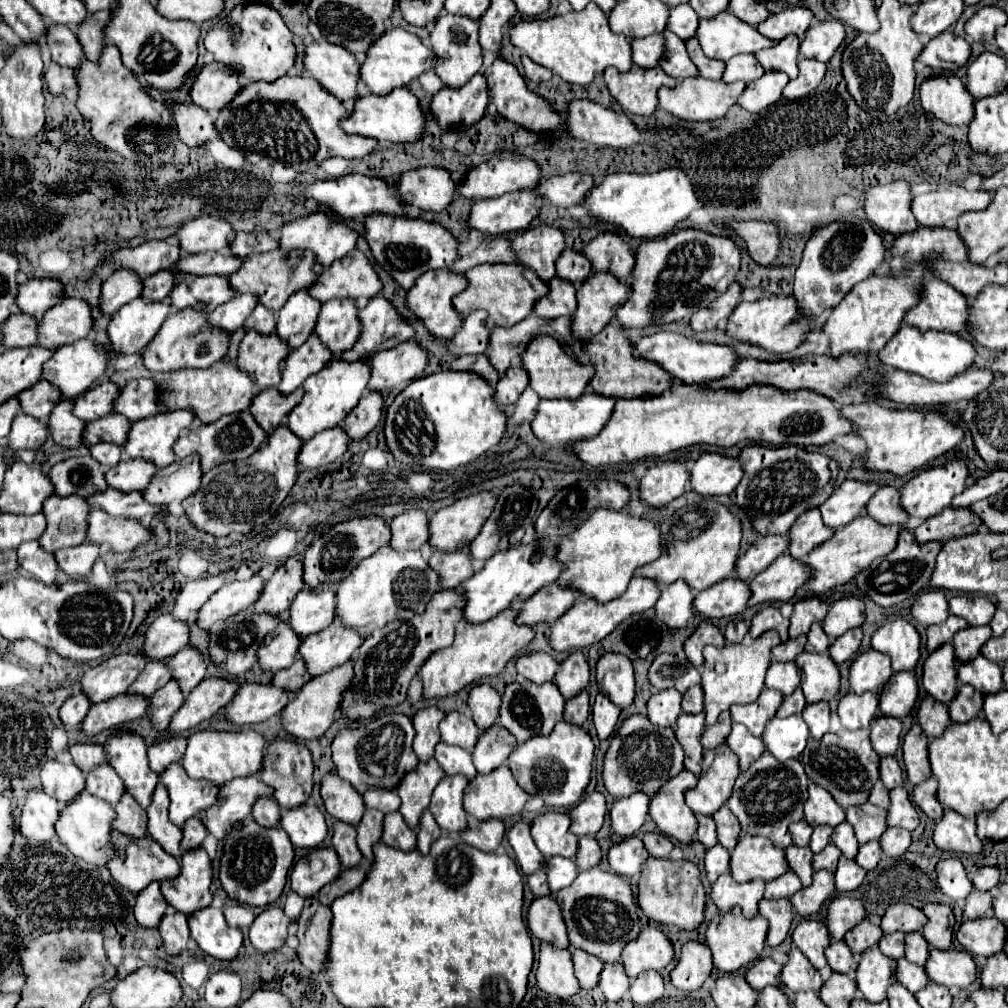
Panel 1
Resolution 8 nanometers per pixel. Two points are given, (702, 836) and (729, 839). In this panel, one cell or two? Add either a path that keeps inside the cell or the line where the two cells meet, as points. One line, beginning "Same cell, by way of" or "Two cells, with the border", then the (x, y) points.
Two cells, with the border (712, 816), (716, 824), (718, 843)

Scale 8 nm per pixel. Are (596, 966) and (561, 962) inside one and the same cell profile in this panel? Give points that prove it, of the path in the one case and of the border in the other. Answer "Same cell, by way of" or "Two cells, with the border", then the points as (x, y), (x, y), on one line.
Two cells, with the border (571, 949), (575, 976), (577, 977), (581, 992)

